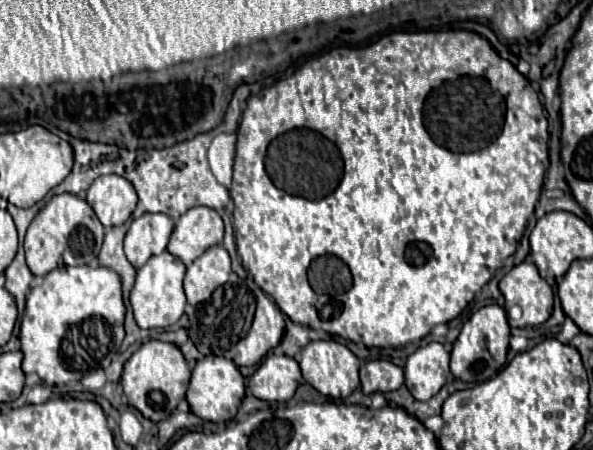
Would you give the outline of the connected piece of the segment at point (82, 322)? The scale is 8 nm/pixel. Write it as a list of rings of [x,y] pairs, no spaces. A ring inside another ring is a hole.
[[[61,266],[49,272],[41,284],[31,288],[27,296],[25,314],[21,318],[21,352],[23,352],[23,372],[31,374],[35,372],[45,384],[65,384],[81,380],[85,374],[93,372],[95,368],[101,368],[101,362],[113,352],[119,352],[119,346],[123,342],[125,330],[123,330],[123,318],[125,318],[125,304],[121,296],[121,280],[117,272],[111,268],[99,266]]]

